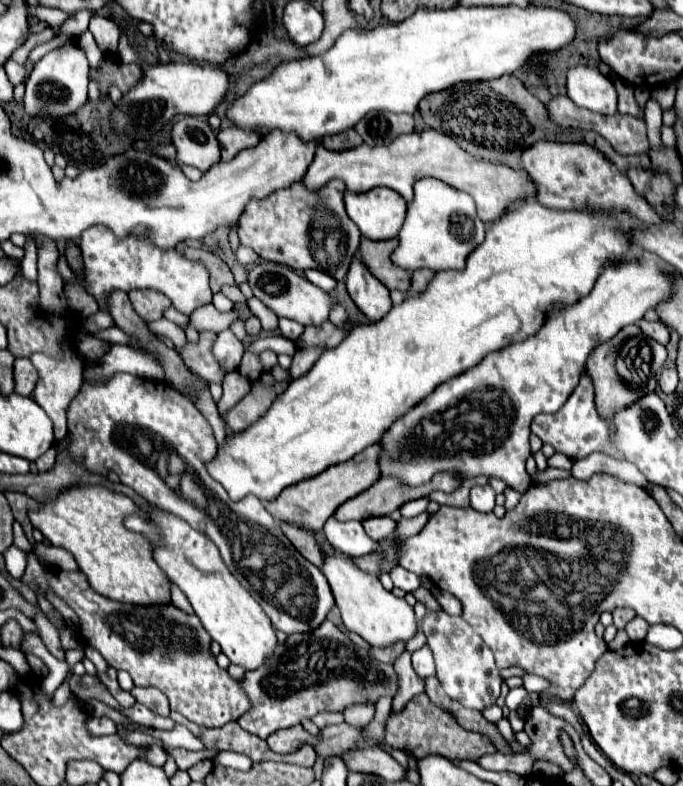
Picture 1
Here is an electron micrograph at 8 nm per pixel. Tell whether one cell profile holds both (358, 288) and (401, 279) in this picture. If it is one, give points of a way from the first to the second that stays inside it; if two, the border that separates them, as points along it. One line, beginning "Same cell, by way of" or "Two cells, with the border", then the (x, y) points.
Two cells, with the border (358, 253), (360, 254), (362, 261), (367, 265), (367, 268), (385, 286), (387, 286), (387, 288), (390, 291)

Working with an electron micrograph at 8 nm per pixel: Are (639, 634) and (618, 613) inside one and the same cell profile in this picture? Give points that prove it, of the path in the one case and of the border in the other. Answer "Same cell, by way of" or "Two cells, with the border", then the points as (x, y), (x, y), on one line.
Two cells, with the border (625, 629), (628, 626), (628, 623), (631, 620), (633, 620), (633, 618), (635, 618), (636, 615)

